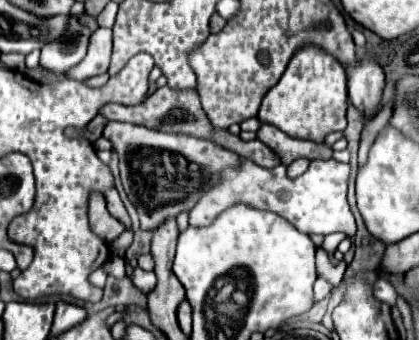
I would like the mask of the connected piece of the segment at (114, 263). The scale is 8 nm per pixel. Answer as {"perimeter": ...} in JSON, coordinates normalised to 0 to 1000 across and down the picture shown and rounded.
{"perimeter":[[[263,759],[263,765],[248,776],[248,788],[253,788],[258,806],[277,812],[282,824],[301,818],[301,771],[296,771],[291,759]]]}

